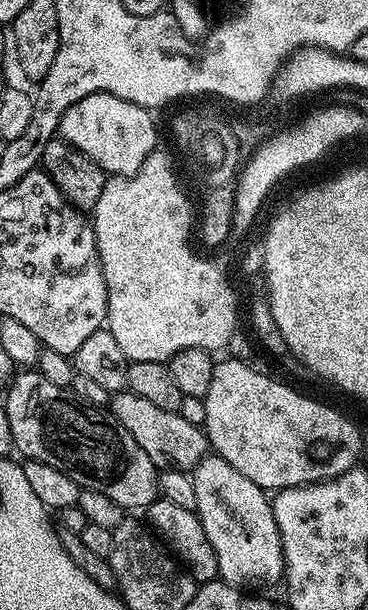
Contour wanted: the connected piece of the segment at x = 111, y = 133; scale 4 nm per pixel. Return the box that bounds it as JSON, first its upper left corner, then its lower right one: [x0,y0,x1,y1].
[58,94,158,178]

